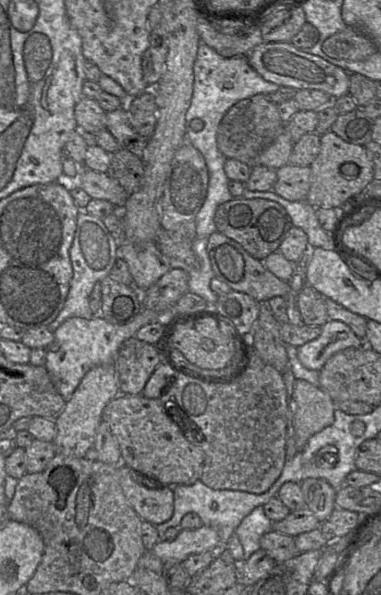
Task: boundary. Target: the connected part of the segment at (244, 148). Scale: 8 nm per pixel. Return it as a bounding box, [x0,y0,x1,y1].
[217,94,284,167]

